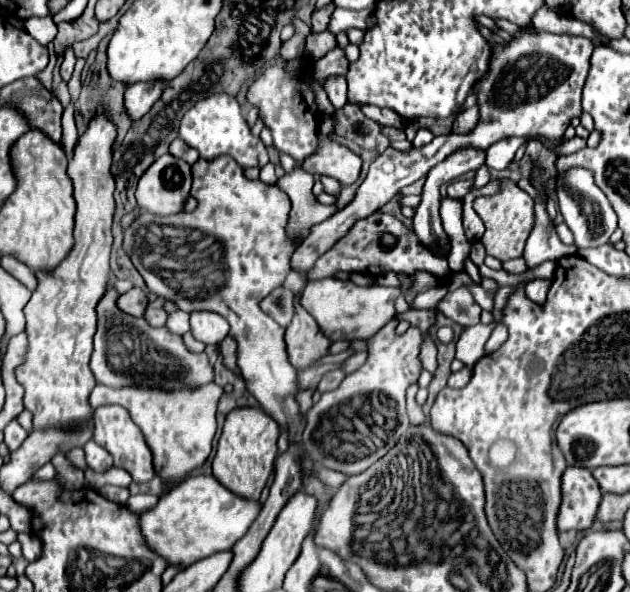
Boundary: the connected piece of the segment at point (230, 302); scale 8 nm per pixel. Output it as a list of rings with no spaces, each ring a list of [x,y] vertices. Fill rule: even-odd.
[[[228,155],[214,161],[200,159],[192,165],[192,175],[192,197],[196,197],[198,207],[190,215],[158,217],[146,211],[140,213],[132,225],[124,229],[124,251],[132,257],[148,289],[158,297],[178,303],[186,313],[216,311],[230,323],[230,335],[234,335],[238,343],[238,371],[248,391],[256,397],[260,407],[288,431],[288,443],[302,447],[306,419],[296,401],[300,387],[296,369],[290,367],[286,355],[284,327],[274,323],[274,319],[260,309],[260,301],[274,287],[284,283],[290,271],[290,255],[296,249],[284,229],[290,215],[290,199],[280,187],[268,187],[260,179],[246,179],[242,167]],[[152,225],[188,229],[186,243],[164,243],[164,237],[158,241],[152,239]]]

